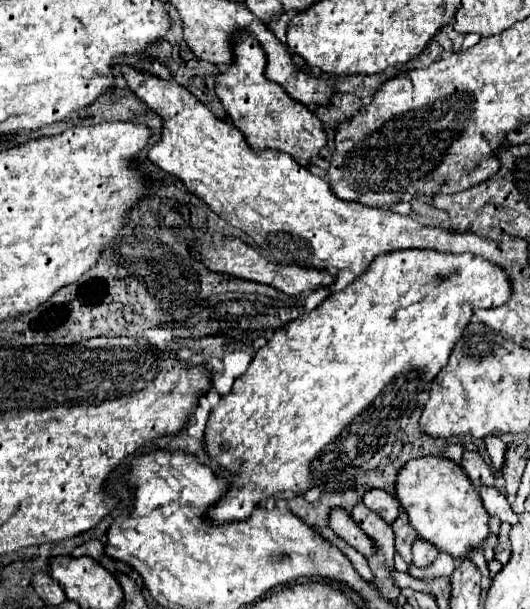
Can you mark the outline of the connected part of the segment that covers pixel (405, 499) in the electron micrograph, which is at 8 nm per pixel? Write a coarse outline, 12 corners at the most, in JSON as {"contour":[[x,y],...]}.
{"contour":[[410,460],[396,498],[418,536],[456,560],[490,534],[460,464]]}

